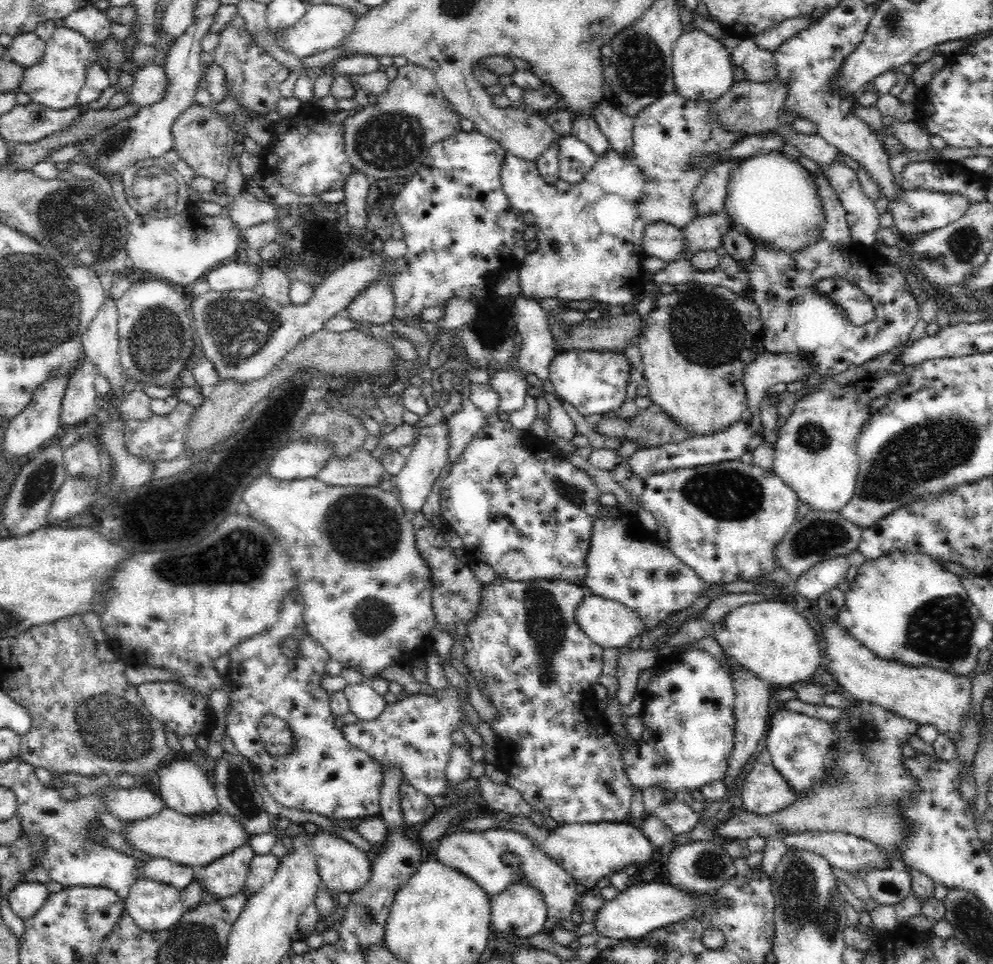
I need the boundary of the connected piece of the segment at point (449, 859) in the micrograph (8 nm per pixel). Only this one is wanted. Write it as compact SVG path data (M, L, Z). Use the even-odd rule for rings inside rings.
M491 828L482 832L455 832L443 835L440 839L434 860L460 871L462 875L472 879L488 896L500 894L510 884L516 882L527 882L533 888L537 888L547 905L547 919L542 931L552 933L560 920L571 918L577 898L576 881L572 879L570 873L564 871L522 833L510 829ZM508 853L520 861L516 867L503 862L502 856Z

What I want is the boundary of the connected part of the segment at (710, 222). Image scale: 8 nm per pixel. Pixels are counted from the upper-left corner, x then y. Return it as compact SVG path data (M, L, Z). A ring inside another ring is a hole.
M725 208L722 212L698 215L683 229L686 243L688 243L684 258L691 258L700 251L715 251L722 245L724 236L734 229L733 220Z

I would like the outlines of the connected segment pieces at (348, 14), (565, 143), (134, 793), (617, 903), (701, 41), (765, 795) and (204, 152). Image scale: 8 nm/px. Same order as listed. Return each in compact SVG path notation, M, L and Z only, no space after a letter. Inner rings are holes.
M320 3L308 5L304 16L292 26L288 26L284 30L278 30L278 32L268 30L268 33L270 33L270 37L274 39L274 43L282 51L301 59L304 56L314 56L314 54L320 54L324 50L338 47L344 36L347 36L348 32L352 31L356 22L356 16L352 15L352 11L348 11L348 8L340 7L340 5Z
M572 135L558 138L556 150L560 179L571 185L584 180L584 176L595 166L597 157L591 148Z
M133 786L108 791L103 796L103 804L110 813L124 821L145 819L166 807L160 794Z
M642 883L639 885L632 885L623 890L619 890L616 897L611 900L605 900L602 906L595 912L592 923L592 930L597 932L599 937L606 936L606 938L615 938L622 941L624 939L642 938L644 934L648 934L651 930L656 928L662 928L662 926L668 926L668 924L674 924L678 920L686 920L692 916L692 912L699 908L706 908L710 904L708 899L692 899L690 895L684 895L680 893L676 887L668 885L666 883Z
M692 27L683 30L673 46L673 83L680 97L692 101L714 101L726 93L734 81L734 65L731 54L719 39Z
M768 751L758 752L750 765L752 770L746 774L746 784L737 798L748 812L762 816L780 814L797 802L795 794L773 765Z
M197 103L181 113L172 126L173 149L180 155L180 159L184 160L197 176L204 176L214 181L218 188L222 186L230 172L232 148L237 144L235 138L239 135L244 137L243 133L235 132L235 128L231 128L225 122L224 116Z

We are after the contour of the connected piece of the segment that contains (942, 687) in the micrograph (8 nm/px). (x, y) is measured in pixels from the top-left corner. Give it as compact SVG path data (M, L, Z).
M821 614L818 624L822 629L828 659L826 668L838 686L852 694L855 700L878 705L920 726L934 725L955 743L965 715L971 710L972 683L969 677L930 666L911 666L899 660L880 659L842 628L838 624L838 617Z

